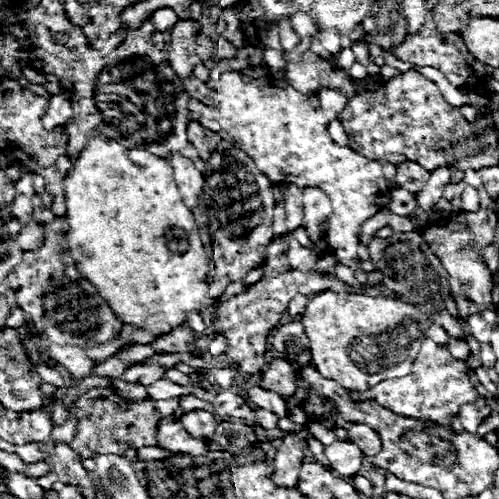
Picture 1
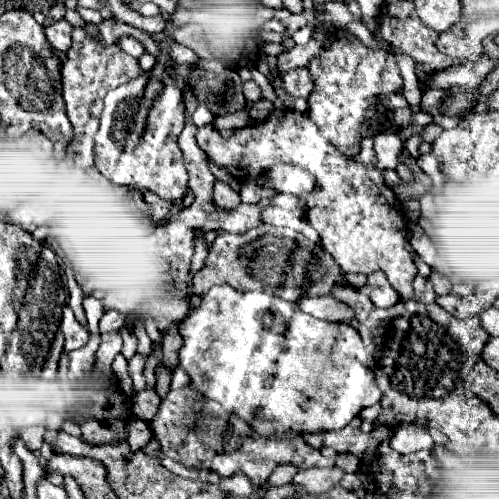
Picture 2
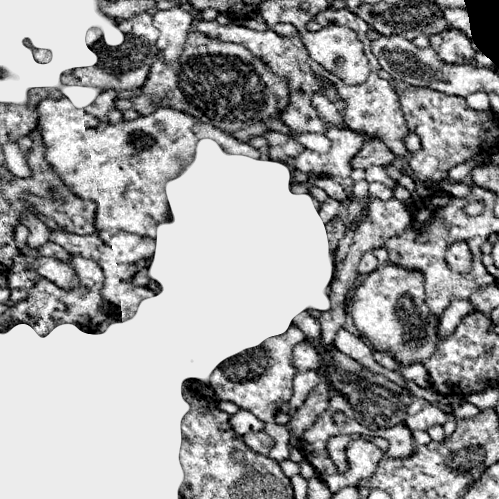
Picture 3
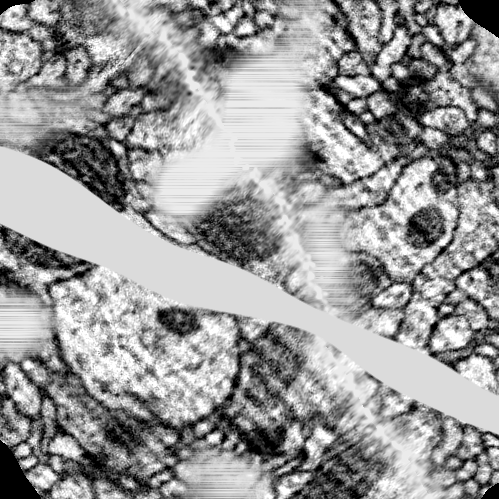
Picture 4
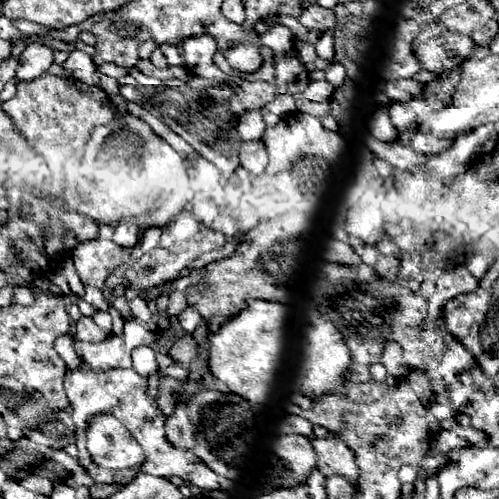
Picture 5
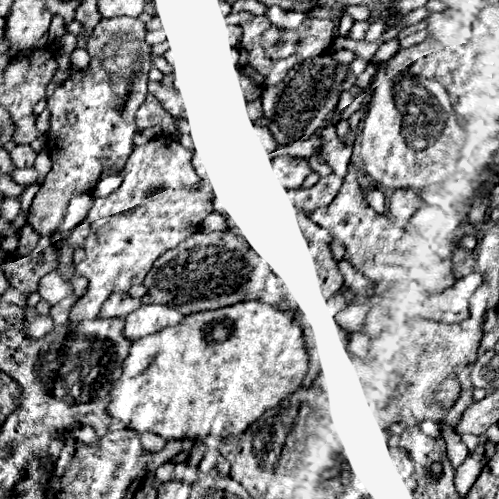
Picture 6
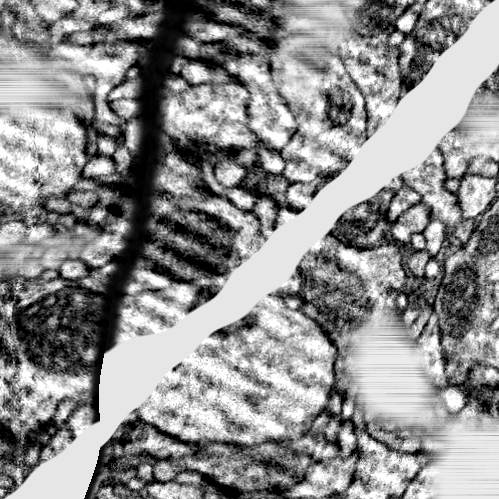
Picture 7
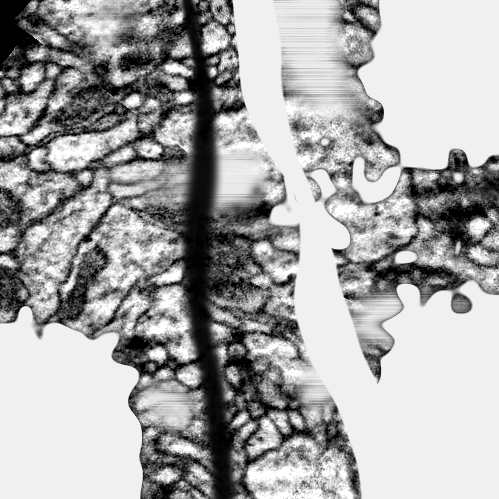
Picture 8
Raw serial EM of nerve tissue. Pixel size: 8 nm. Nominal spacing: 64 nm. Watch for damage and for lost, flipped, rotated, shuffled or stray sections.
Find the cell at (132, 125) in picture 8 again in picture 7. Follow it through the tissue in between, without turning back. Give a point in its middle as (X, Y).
(477, 193)

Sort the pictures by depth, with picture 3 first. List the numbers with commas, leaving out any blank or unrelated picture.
3, 5, 6, 1, 2, 4, 7, 8

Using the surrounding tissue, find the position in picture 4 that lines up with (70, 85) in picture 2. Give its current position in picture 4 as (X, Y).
(493, 248)

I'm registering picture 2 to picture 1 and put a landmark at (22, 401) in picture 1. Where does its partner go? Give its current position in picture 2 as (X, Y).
(123, 484)

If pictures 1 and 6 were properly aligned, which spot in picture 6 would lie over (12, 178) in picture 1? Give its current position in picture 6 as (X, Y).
(160, 487)

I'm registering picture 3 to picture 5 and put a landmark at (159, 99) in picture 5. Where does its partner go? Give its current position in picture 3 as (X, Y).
(386, 397)

